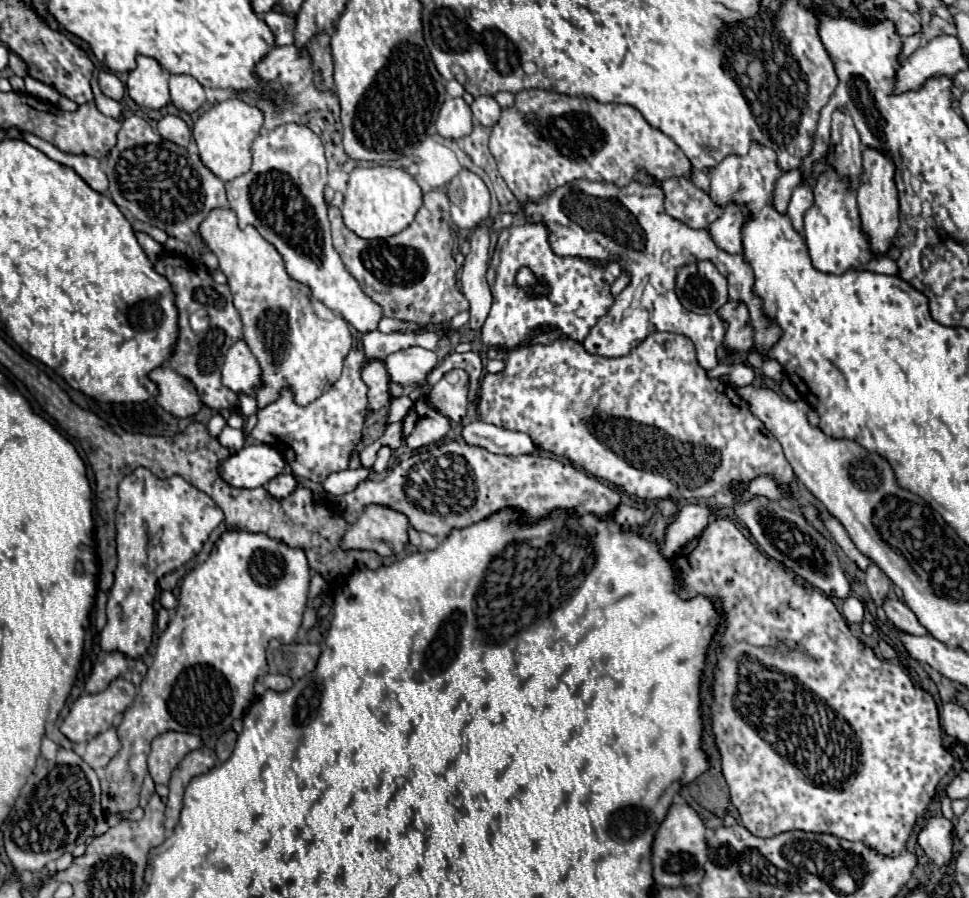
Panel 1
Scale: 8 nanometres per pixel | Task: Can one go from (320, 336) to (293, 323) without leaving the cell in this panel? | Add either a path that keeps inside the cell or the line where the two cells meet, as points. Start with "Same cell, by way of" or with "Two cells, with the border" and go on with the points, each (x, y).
Same cell, by way of (320, 331), (303, 343)

